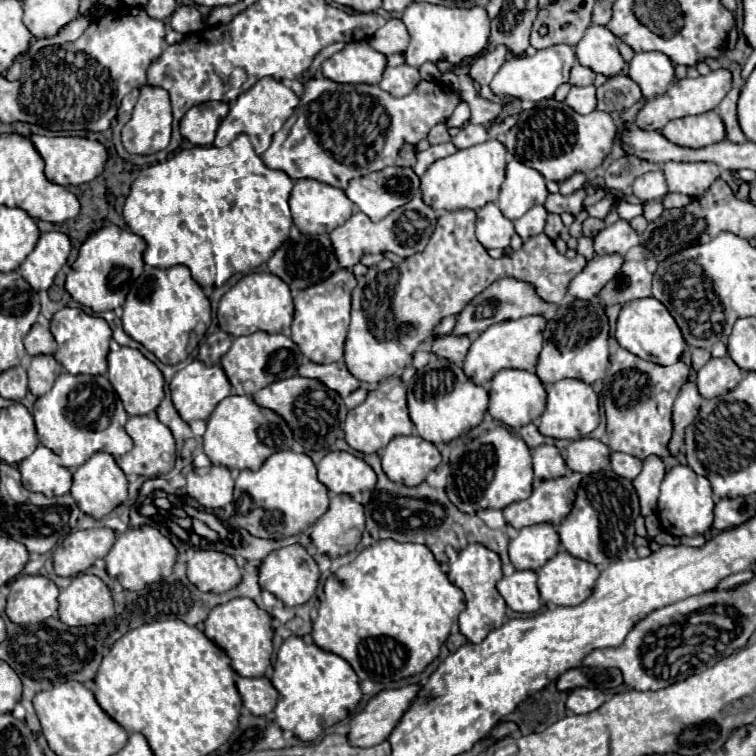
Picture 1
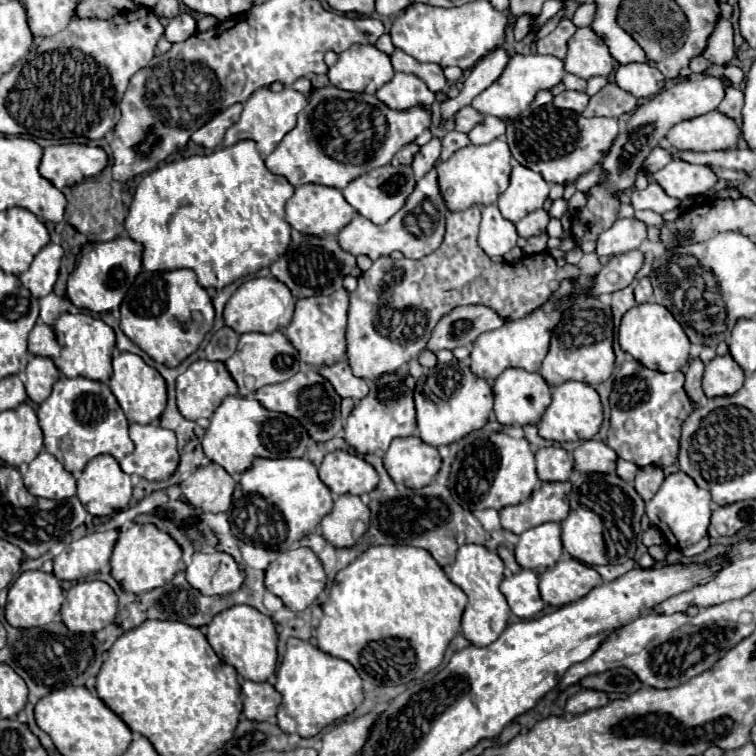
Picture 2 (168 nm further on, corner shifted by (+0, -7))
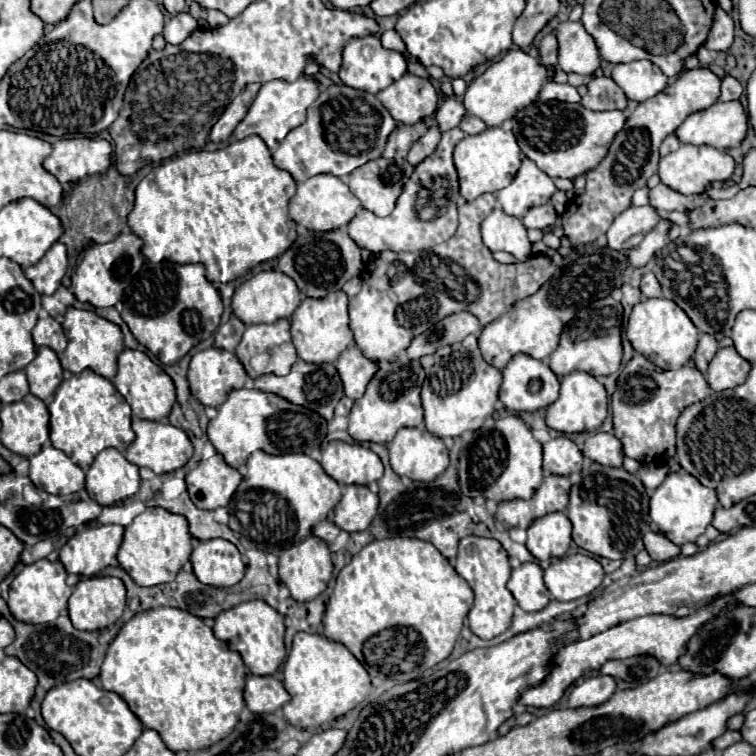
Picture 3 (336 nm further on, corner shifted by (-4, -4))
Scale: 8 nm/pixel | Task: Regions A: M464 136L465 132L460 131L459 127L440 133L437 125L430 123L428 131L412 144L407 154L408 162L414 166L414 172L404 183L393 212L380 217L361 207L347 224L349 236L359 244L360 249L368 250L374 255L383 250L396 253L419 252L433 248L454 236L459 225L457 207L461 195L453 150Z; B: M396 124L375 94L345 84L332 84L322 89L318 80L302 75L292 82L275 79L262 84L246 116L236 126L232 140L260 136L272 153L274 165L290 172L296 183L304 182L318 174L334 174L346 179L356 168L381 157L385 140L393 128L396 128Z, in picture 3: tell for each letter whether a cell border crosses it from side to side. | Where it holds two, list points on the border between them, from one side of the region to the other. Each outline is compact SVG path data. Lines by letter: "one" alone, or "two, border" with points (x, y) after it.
A: two, border (441, 133), (433, 150), (414, 167)
B: two, border (322, 89), (307, 108), (303, 122), (296, 125), (279, 142), (273, 153)

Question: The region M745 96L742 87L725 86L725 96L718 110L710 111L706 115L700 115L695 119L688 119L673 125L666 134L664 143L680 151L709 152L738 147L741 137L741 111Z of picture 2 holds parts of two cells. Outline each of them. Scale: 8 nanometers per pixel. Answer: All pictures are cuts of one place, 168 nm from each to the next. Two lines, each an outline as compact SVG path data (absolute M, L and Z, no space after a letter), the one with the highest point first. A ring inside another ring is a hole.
M726 84L724 100L718 106L718 111L741 126L741 111L744 100L745 96L742 87L733 87Z
M715 110L673 125L664 143L680 151L709 152L737 148L740 137L740 126Z

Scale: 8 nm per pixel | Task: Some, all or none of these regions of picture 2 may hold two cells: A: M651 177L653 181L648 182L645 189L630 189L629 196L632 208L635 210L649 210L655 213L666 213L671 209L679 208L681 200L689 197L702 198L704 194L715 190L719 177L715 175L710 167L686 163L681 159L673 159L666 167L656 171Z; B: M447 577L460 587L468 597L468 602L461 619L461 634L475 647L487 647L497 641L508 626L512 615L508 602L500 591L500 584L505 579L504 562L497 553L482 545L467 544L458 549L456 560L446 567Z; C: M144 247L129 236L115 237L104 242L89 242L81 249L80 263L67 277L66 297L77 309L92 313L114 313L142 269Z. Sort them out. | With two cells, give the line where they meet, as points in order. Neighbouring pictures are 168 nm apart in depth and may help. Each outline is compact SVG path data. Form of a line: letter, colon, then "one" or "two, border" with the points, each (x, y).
A: two, border (653, 180), (667, 194), (680, 200)
B: one
C: one

